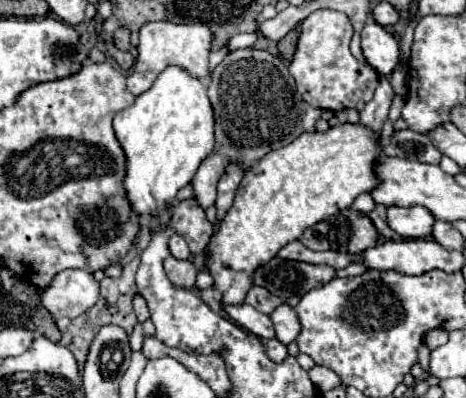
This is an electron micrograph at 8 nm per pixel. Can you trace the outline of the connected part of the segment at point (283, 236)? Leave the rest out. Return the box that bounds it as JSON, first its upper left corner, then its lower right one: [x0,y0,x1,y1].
[207,125,379,305]

